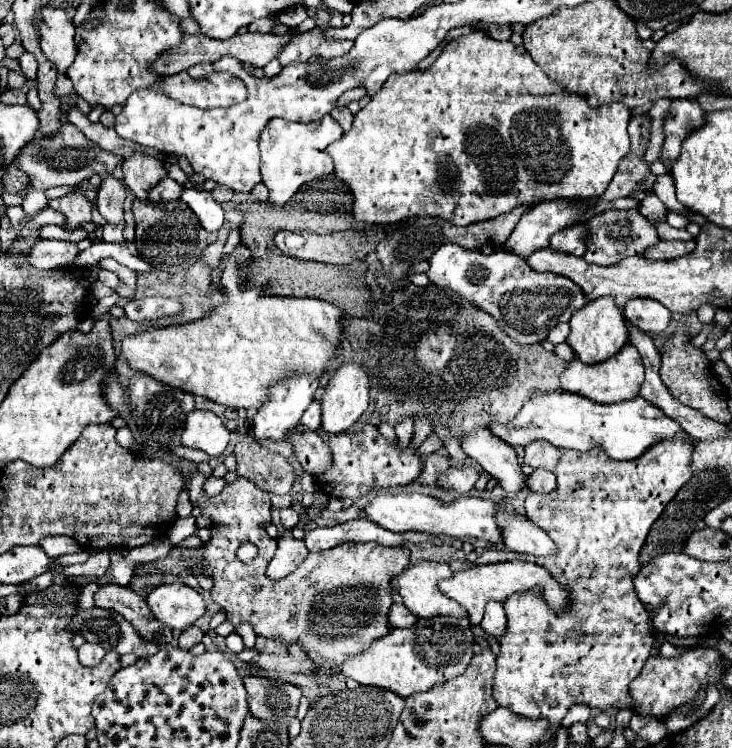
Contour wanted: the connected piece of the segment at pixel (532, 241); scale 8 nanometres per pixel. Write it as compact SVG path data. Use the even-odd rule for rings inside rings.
M597 198L593 208L585 208L585 206L574 206L569 202L569 200L551 200L551 202L539 202L537 206L531 206L523 216L521 216L521 220L517 222L517 226L515 226L515 230L511 232L511 236L507 238L507 242L503 244L503 248L505 250L509 250L509 252L513 252L513 254L517 254L517 256L521 256L521 258L529 258L535 250L541 250L541 248L547 248L547 242L549 242L549 238L555 234L555 232L559 232L559 230L563 230L563 228L569 228L569 226L575 226L575 224L579 224L579 222L585 222L585 220L589 220L595 214L599 214L608 209L617 209L619 208L637 208L639 206L639 202L637 200L633 200L633 198L619 198L619 200L611 200L604 201L600 198Z

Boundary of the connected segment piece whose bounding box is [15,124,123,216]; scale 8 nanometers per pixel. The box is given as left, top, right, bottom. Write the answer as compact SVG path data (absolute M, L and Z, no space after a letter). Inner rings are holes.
M63 124L63 130L55 134L55 138L39 138L39 136L33 138L33 142L29 142L21 150L15 162L31 178L31 190L25 194L21 206L25 214L33 216L47 206L47 198L45 198L47 188L55 188L55 186L75 188L83 180L89 180L93 174L105 174L105 172L113 174L113 170L123 162L123 156L101 150L95 142L89 142L73 124Z

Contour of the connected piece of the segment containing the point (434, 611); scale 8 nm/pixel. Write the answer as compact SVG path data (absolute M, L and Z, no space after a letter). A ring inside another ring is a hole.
M419 562L397 576L403 604L419 618L455 616L467 618L467 612L457 602L439 592L439 580L451 578L453 572L445 562Z

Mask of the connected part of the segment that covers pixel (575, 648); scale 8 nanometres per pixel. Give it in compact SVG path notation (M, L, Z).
M675 438L675 442L659 442L659 446L653 446L651 450L647 450L647 454L643 454L643 458L631 460L631 462L615 462L611 458L607 458L607 454L603 454L603 450L589 450L589 452L577 452L577 450L561 450L561 460L555 468L555 476L557 476L557 488L549 494L537 494L537 492L529 492L527 500L525 500L525 512L527 518L533 520L537 526L543 526L543 530L553 538L553 542L557 544L557 554L551 558L537 558L537 564L543 566L545 570L551 572L551 576L569 590L571 594L571 608L567 612L553 612L547 602L543 602L541 594L535 592L527 592L527 594L513 594L511 598L507 598L505 612L507 612L507 632L501 638L501 654L497 656L497 672L495 672L495 684L493 684L493 698L497 700L499 706L509 708L515 714L521 716L529 716L529 718L547 718L551 722L551 730L557 732L561 726L561 718L565 716L565 712L575 706L575 704L587 704L589 708L599 708L599 710L607 710L607 708L633 708L631 706L631 696L629 696L629 684L639 676L645 660L649 658L649 652L653 648L653 634L649 630L649 614L647 610L643 610L643 604L639 602L635 588L633 588L633 578L639 572L639 550L649 534L651 524L659 518L659 514L663 512L663 508L675 498L675 494L689 482L689 478L693 476L691 470L691 454L693 454L693 446L687 446L687 442L683 442L683 438Z

